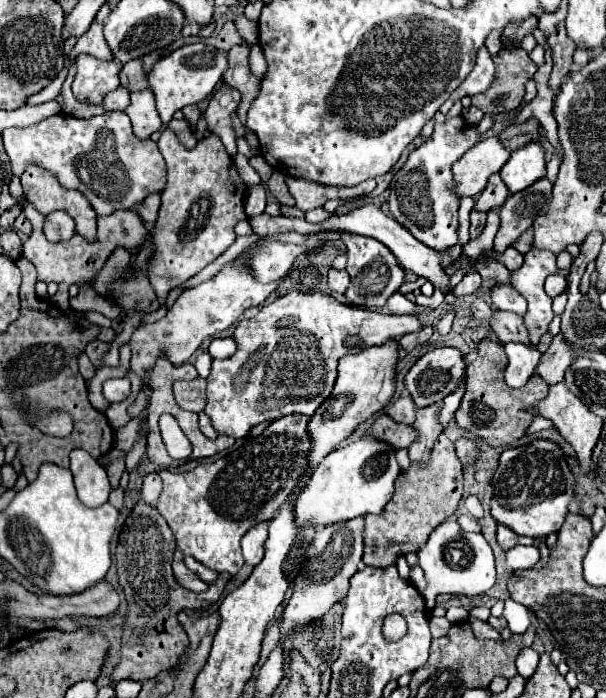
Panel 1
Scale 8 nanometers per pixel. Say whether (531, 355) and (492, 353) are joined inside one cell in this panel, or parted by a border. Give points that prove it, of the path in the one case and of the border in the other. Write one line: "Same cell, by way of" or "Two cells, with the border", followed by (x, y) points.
Two cells, with the border (504, 346), (504, 351), (508, 358), (508, 364), (504, 367)

